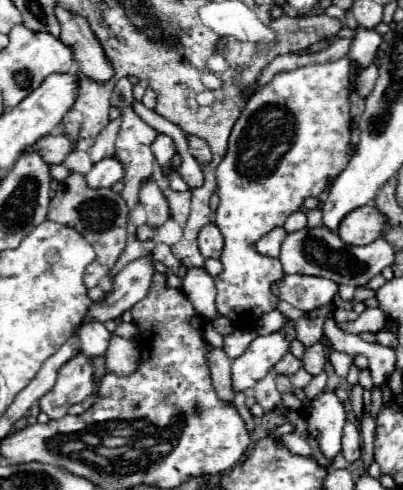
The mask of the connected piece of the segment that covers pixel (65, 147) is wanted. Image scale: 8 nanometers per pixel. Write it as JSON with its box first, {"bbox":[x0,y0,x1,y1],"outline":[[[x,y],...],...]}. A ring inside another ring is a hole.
{"bbox":[25,134,71,164],"outline":[[[47,134],[25,152],[37,152],[47,164],[61,164],[63,158],[71,152],[71,140],[63,134]]]}

